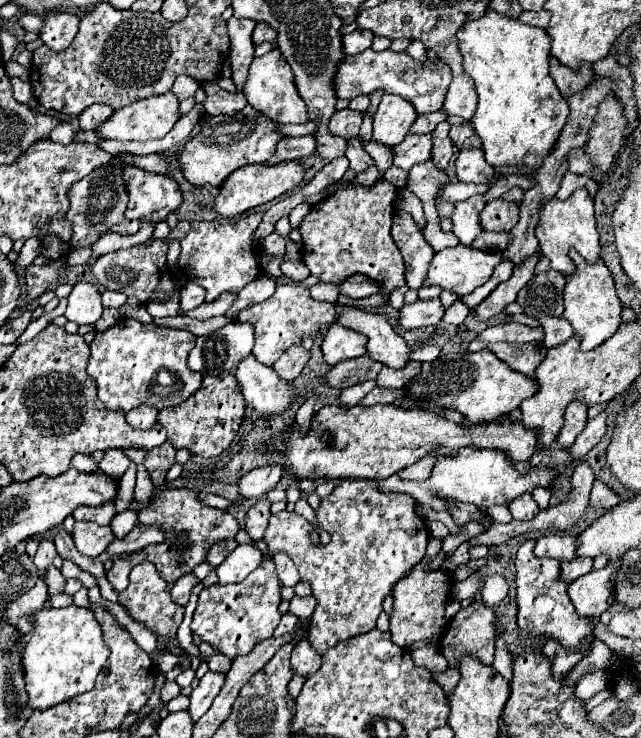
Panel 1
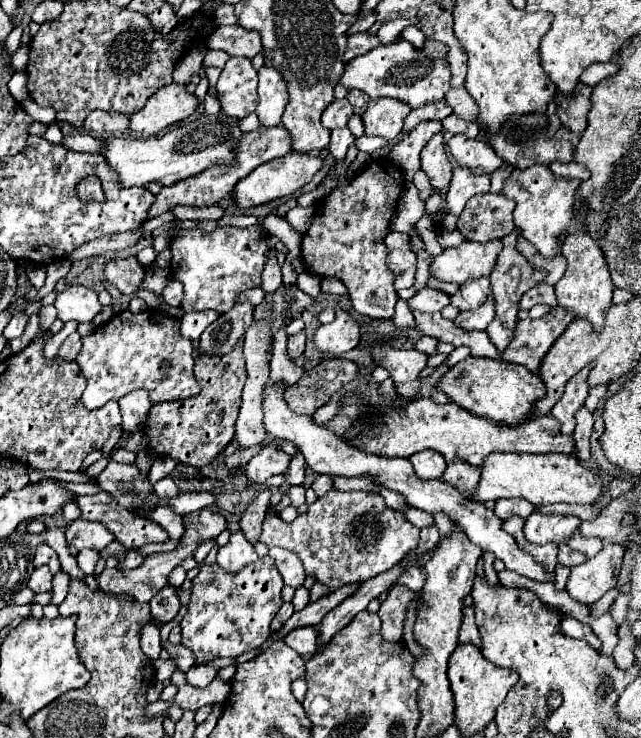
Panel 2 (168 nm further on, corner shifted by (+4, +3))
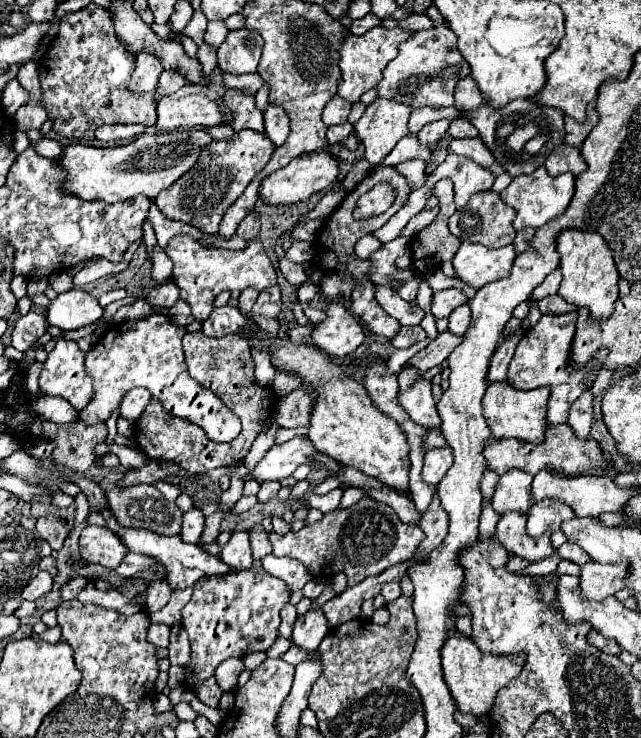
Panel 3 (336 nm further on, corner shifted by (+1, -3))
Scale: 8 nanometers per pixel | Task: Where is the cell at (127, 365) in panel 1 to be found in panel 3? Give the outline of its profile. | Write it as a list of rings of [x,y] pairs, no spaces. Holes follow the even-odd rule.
[[[153,313],[141,321],[125,321],[111,323],[93,349],[85,355],[87,373],[93,379],[93,399],[85,409],[81,409],[81,419],[87,425],[95,425],[105,421],[119,405],[127,391],[135,387],[145,387],[157,399],[167,413],[189,419],[203,427],[203,431],[213,441],[231,441],[241,431],[241,423],[231,409],[213,395],[213,391],[201,387],[195,379],[191,379],[181,339],[185,335],[185,327],[175,325],[167,315]]]

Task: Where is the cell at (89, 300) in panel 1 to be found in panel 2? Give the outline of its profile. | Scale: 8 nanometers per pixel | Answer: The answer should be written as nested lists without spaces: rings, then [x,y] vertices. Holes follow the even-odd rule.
[[[68,285],[62,293],[58,293],[54,307],[58,309],[58,319],[88,323],[102,309],[98,301],[98,293],[84,285]]]

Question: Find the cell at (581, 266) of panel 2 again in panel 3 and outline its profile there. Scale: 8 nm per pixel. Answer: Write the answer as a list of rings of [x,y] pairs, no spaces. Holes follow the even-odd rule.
[[[563,231],[557,239],[557,251],[561,255],[559,269],[563,273],[563,281],[559,287],[559,295],[575,305],[575,307],[587,307],[591,311],[591,321],[603,323],[613,313],[613,303],[619,297],[619,273],[615,269],[613,253],[603,241],[599,233],[591,231]]]

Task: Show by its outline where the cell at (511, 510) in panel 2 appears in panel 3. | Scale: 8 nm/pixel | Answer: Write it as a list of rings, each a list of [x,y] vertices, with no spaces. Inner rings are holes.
[[[509,471],[507,475],[503,475],[497,483],[495,495],[491,499],[493,509],[501,515],[507,511],[519,511],[519,513],[527,513],[533,503],[529,499],[529,481],[533,479],[533,475],[523,473],[523,471]]]

